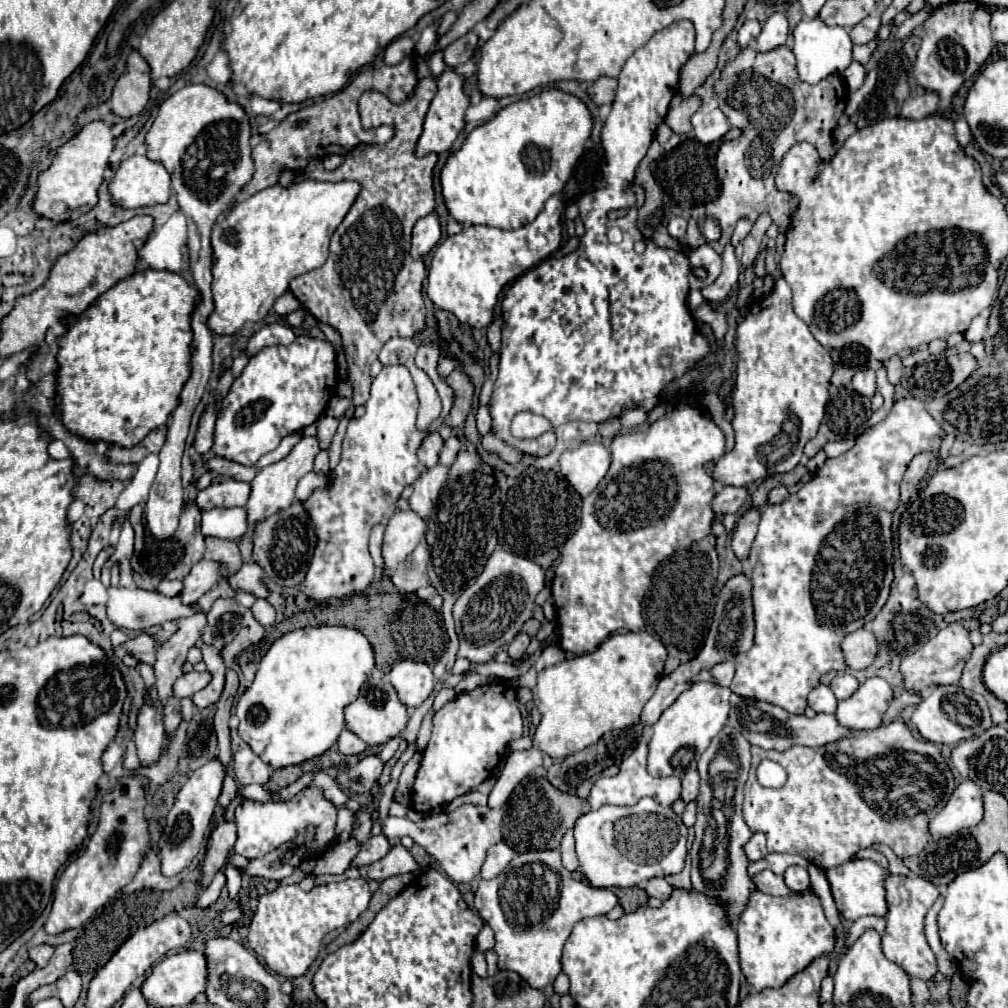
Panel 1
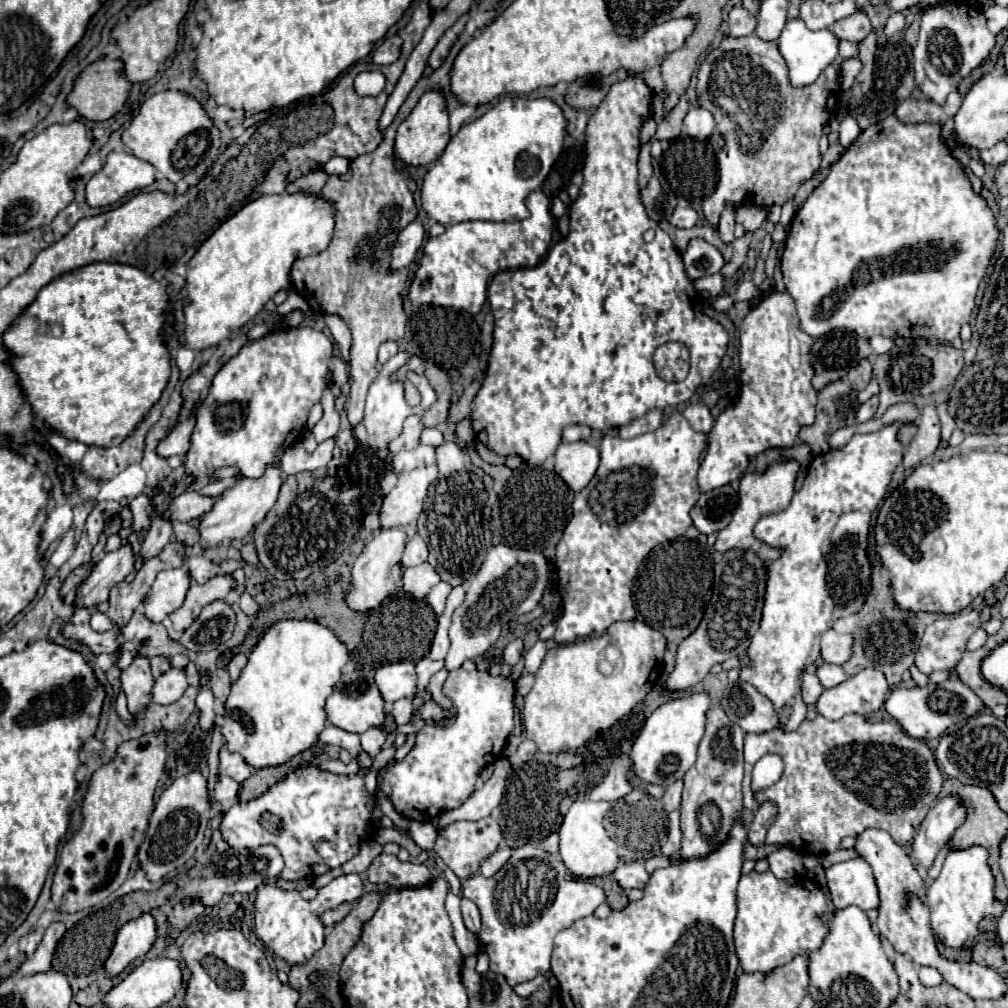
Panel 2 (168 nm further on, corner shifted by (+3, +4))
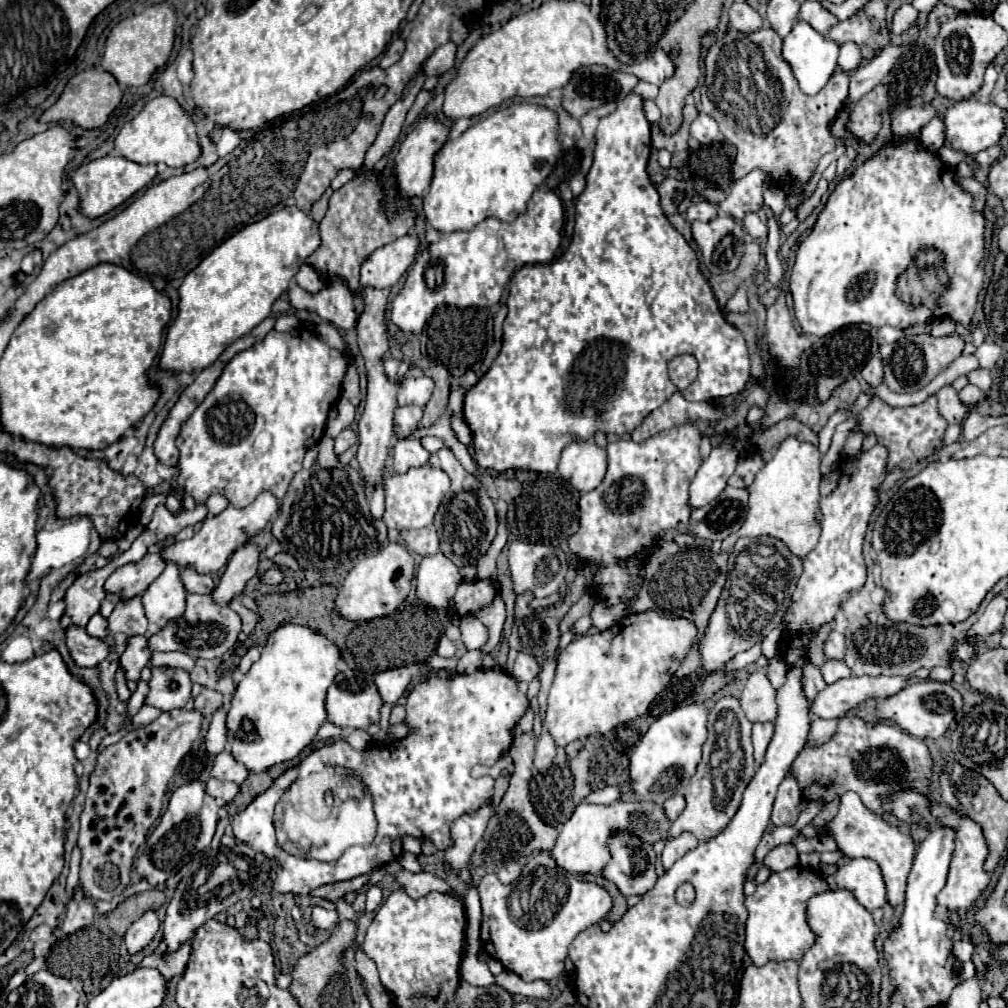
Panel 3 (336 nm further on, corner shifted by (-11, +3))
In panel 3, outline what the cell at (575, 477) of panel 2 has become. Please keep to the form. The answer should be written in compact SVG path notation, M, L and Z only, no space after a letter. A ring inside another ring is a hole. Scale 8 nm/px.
M593 439L569 443L563 449L557 467L561 479L569 481L581 493L593 491L603 481L605 469L607 469L607 453L605 449L597 447Z

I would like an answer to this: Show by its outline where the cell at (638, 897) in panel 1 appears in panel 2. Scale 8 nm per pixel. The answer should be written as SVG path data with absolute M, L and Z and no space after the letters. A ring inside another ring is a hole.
M607 878L605 880L605 894L607 894L607 902L613 910L623 910L627 904L629 904L629 898L627 898L627 892L613 880L613 878Z

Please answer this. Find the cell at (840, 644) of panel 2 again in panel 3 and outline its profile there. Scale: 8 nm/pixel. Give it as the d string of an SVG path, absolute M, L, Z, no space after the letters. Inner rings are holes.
M831 631L825 639L823 655L829 659L843 659L845 657L845 637L837 631Z

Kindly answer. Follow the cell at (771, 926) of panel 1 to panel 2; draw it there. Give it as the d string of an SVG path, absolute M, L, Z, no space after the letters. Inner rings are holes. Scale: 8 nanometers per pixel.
M749 872L741 876L735 918L735 950L739 966L747 974L769 974L777 966L789 964L795 956L817 950L825 940L825 922L821 922L821 914L831 914L831 910L821 886L813 878L797 876L779 880L773 872Z

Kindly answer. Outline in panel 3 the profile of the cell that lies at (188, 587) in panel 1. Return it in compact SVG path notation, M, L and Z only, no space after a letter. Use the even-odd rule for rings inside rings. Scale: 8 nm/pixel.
M173 563L165 565L165 571L145 589L141 601L149 623L165 627L171 619L177 619L185 611L185 589L179 577L179 569Z

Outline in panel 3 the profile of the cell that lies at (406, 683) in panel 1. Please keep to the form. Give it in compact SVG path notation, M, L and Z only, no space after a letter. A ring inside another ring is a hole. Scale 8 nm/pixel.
M407 667L387 669L383 673L377 673L375 685L385 703L397 703L397 699L407 691L411 683L411 671Z

